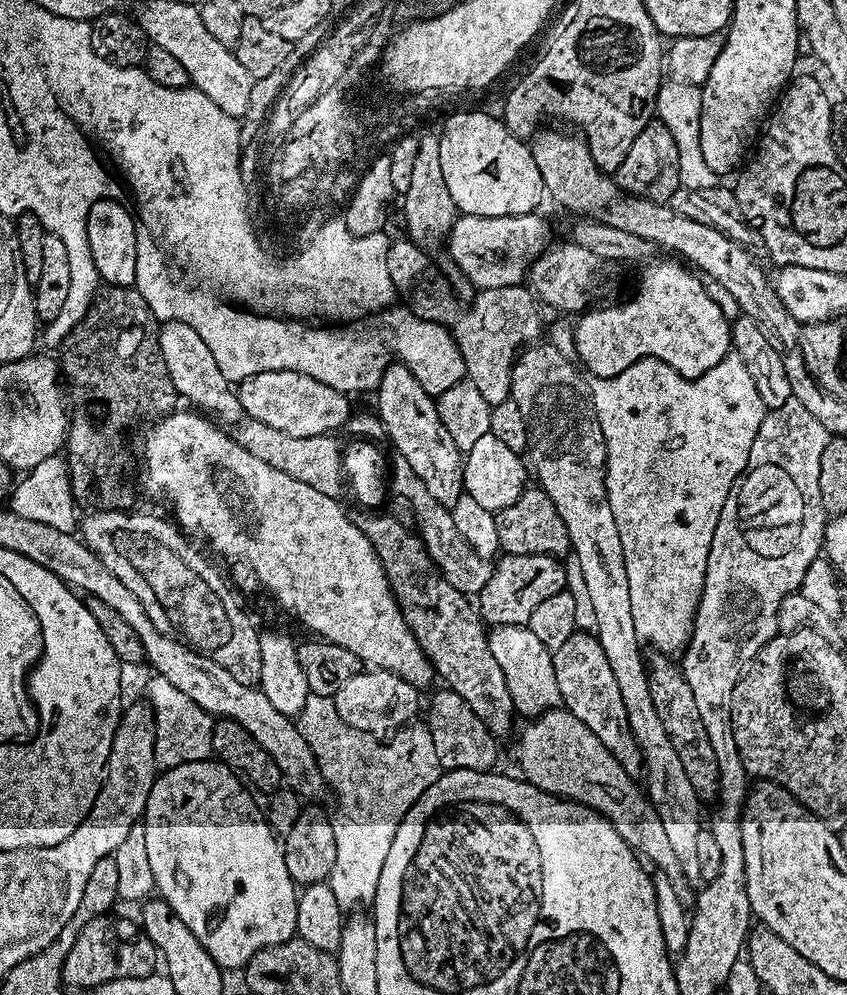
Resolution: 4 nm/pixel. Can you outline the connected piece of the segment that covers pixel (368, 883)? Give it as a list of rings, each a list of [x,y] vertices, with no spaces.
[[[309,695],[306,706],[302,706],[298,717],[300,733],[318,762],[323,783],[327,787],[329,784],[336,795],[336,813],[330,816],[336,857],[326,883],[341,910],[355,909],[362,900],[368,902],[375,896],[386,854],[390,854],[390,842],[402,818],[442,775],[438,754],[434,754],[434,738],[430,738],[427,726],[416,723],[393,731],[388,738],[392,740],[381,742],[369,733],[346,726],[338,718],[330,696]]]

